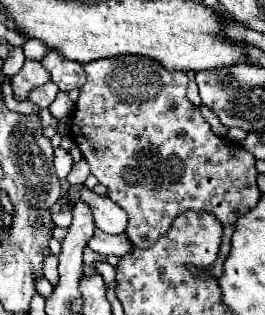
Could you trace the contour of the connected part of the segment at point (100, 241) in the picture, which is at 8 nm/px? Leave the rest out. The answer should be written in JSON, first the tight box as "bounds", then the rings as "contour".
{"bounds":[87,229,133,257],"contour":[[[95,229],[95,235],[93,239],[87,243],[93,251],[101,253],[101,255],[115,255],[115,257],[125,257],[127,253],[131,253],[133,245],[131,241],[123,235],[109,235],[109,233],[103,233],[101,229]]]}

